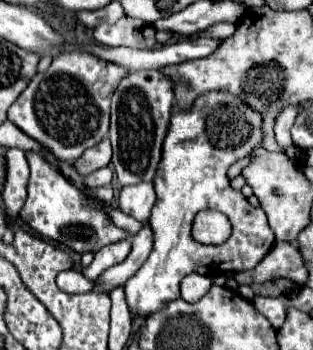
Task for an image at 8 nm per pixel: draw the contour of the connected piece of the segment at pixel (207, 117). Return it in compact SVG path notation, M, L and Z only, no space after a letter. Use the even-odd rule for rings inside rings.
M212 93L212 95L202 95L192 111L176 111L172 113L170 119L170 129L164 139L162 147L162 161L156 173L154 189L156 189L156 205L152 209L148 225L152 227L154 233L154 247L146 263L138 269L134 277L130 277L124 285L126 291L126 303L130 311L136 317L150 317L152 313L164 309L166 303L174 301L180 297L180 283L188 273L202 273L208 277L214 277L218 273L238 273L256 267L264 255L270 251L274 243L272 229L268 227L266 215L262 209L252 207L246 197L240 191L234 191L230 187L230 181L226 177L228 167L238 161L240 157L246 157L254 147L260 145L262 139L262 119L256 115L256 111L244 107L240 99L228 93ZM202 209L213 209L220 211L230 219L232 223L232 235L224 245L200 245L192 237L192 223L198 211Z

